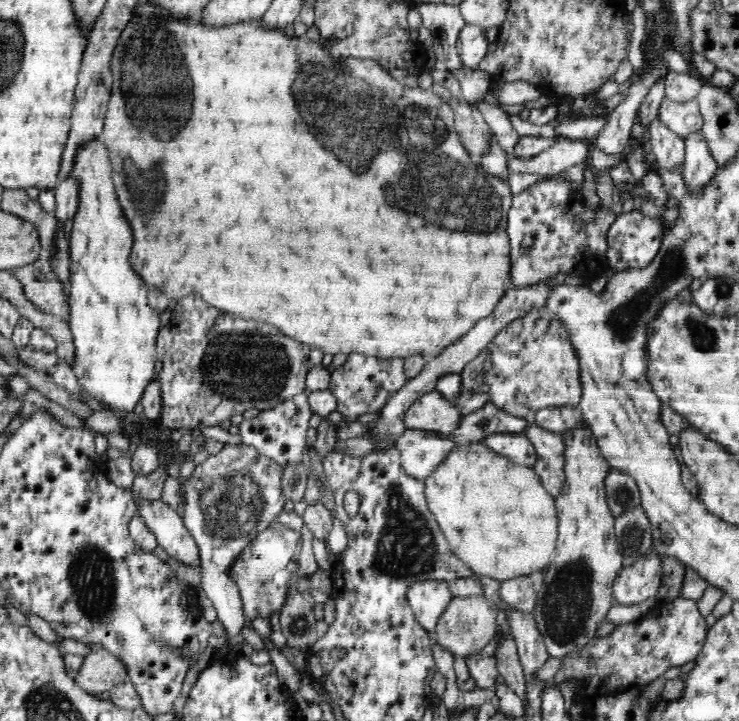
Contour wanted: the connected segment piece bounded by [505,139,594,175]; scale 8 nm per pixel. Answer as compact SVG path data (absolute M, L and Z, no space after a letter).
M591 139L564 140L558 142L558 146L547 148L544 152L530 157L528 162L524 162L516 157L507 157L505 163L509 173L513 172L546 172L546 174L556 174L562 172L568 166L586 163L590 158L592 146Z

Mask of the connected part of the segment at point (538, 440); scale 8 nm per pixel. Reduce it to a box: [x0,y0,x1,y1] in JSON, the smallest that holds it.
[524,423,564,497]

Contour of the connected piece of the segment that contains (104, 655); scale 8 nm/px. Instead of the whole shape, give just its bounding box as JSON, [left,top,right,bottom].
[75,646,131,695]

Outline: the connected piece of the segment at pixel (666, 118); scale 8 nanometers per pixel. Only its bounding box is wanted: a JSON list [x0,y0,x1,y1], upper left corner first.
[659,96,703,138]

